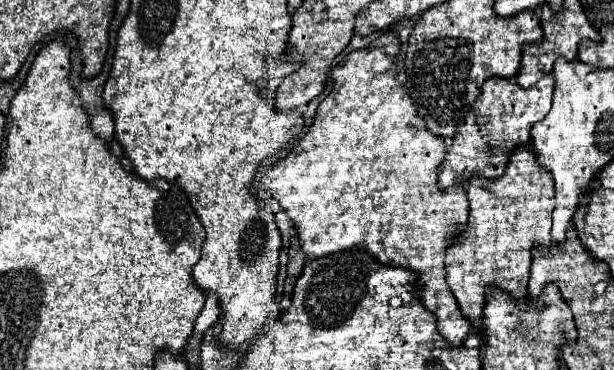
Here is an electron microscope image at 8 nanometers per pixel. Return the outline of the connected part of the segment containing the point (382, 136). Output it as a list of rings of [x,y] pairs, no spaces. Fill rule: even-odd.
[[[395,32],[381,34],[367,48],[349,52],[341,64],[331,70],[333,90],[319,104],[315,120],[305,136],[267,172],[267,176],[261,178],[261,183],[295,222],[307,258],[361,248],[387,266],[401,266],[417,272],[417,292],[425,308],[439,318],[439,332],[451,346],[461,346],[471,332],[471,322],[465,320],[453,292],[447,288],[443,258],[451,244],[449,232],[457,224],[461,208],[467,208],[467,194],[463,184],[453,184],[447,190],[441,190],[437,184],[437,168],[447,152],[445,140],[427,130],[425,120],[417,114],[415,102],[405,94],[397,80],[399,52],[401,40]]]

